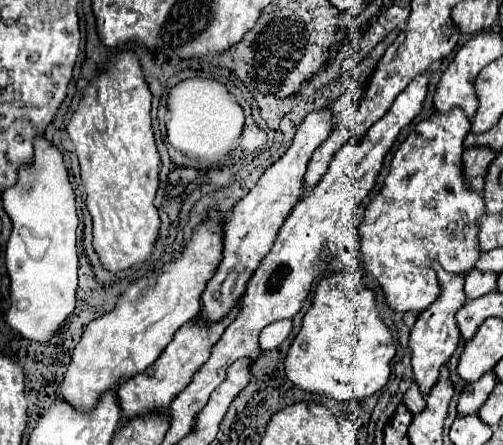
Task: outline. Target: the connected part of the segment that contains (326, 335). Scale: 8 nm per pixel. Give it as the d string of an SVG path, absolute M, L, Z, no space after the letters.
M339 272L329 278L323 278L317 284L313 304L303 316L303 326L289 348L289 354L285 360L285 372L287 372L287 378L301 390L325 394L339 402L347 402L353 398L361 400L361 398L373 396L387 384L391 376L391 360L395 358L395 352L397 348L395 348L391 330L379 318L375 292L367 288L363 282L357 282L351 274Z

